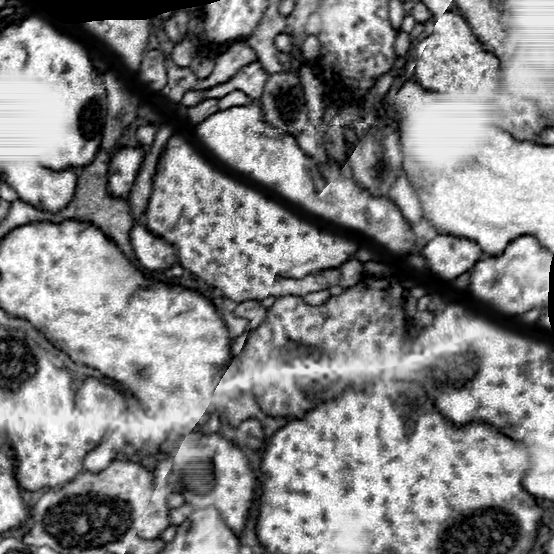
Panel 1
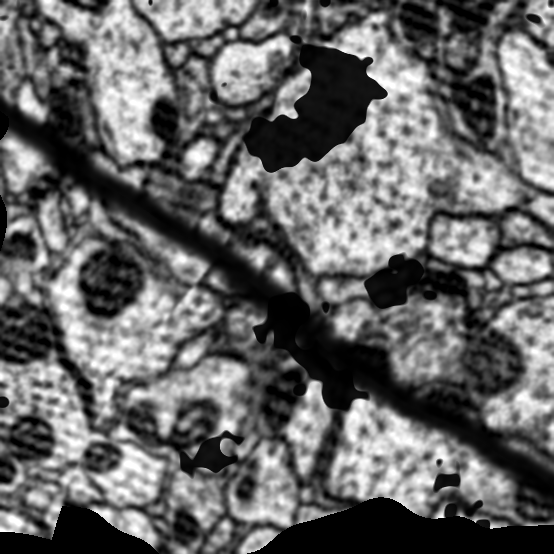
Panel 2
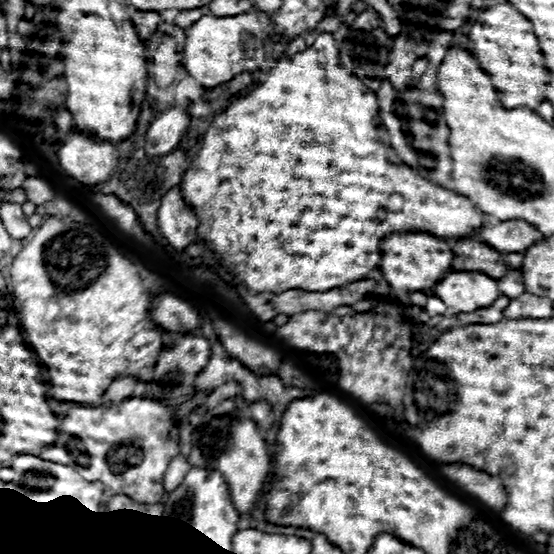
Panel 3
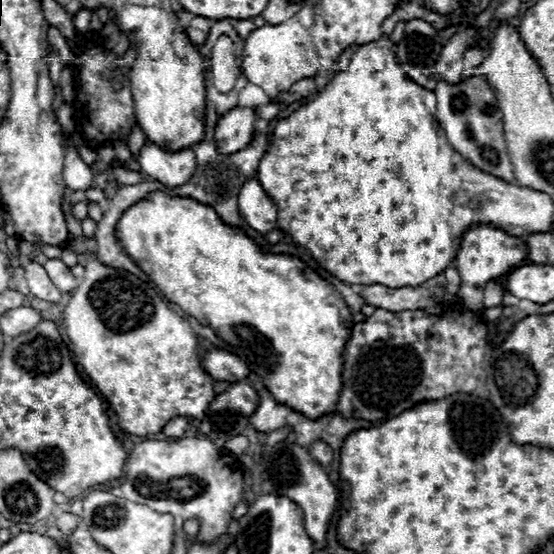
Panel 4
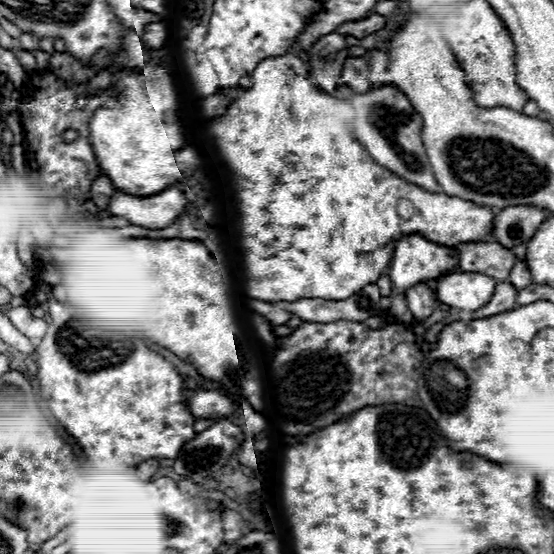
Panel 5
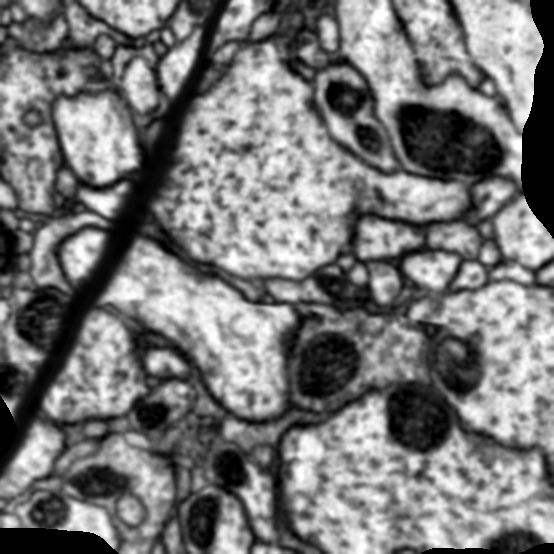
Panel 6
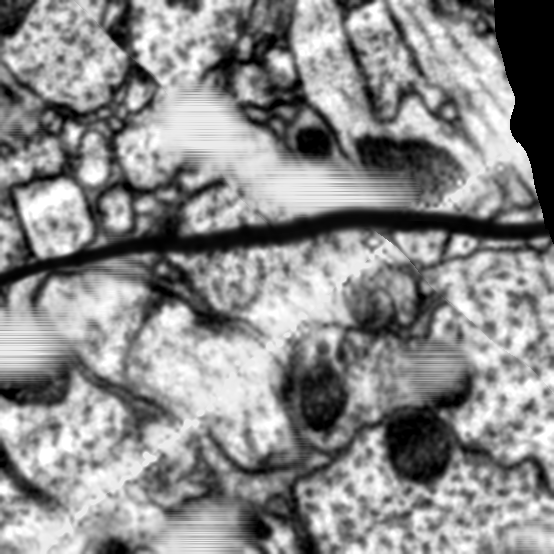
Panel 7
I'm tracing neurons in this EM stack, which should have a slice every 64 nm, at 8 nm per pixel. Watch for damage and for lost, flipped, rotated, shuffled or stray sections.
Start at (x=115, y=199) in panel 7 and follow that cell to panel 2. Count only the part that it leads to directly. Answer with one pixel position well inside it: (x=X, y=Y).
(x=195, y=161)

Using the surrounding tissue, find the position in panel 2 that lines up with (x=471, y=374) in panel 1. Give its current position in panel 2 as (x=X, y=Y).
(x=512, y=374)

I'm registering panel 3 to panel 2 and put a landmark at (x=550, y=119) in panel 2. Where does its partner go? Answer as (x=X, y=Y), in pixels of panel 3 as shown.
(x=496, y=148)

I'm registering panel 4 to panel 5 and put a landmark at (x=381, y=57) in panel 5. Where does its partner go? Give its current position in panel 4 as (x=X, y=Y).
(x=465, y=50)

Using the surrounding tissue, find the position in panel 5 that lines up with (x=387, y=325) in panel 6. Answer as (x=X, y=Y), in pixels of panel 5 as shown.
(x=381, y=345)

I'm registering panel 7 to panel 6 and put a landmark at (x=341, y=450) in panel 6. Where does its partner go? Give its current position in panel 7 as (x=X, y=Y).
(x=350, y=488)

